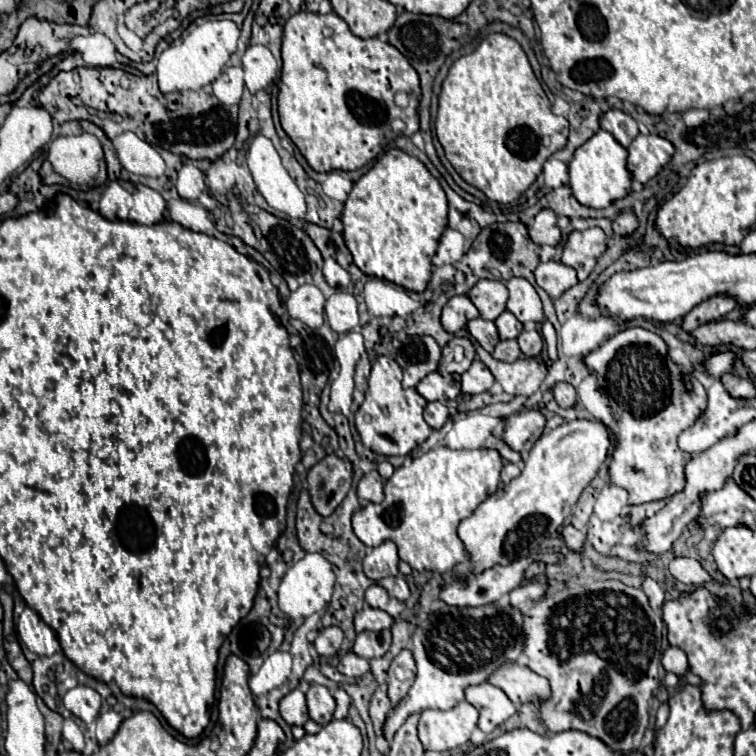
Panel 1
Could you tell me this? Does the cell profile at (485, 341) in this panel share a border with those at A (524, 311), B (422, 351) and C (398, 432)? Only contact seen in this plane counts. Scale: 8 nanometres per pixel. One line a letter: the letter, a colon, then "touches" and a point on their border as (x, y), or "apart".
A: apart
B: apart
C: apart

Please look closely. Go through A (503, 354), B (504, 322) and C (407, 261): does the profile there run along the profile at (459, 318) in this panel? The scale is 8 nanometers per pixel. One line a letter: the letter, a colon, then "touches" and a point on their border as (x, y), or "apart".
A: apart
B: apart
C: apart

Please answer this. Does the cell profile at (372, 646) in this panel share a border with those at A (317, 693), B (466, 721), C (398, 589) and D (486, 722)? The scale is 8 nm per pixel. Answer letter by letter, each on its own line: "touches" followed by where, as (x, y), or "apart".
A: apart
B: apart
C: apart
D: apart

